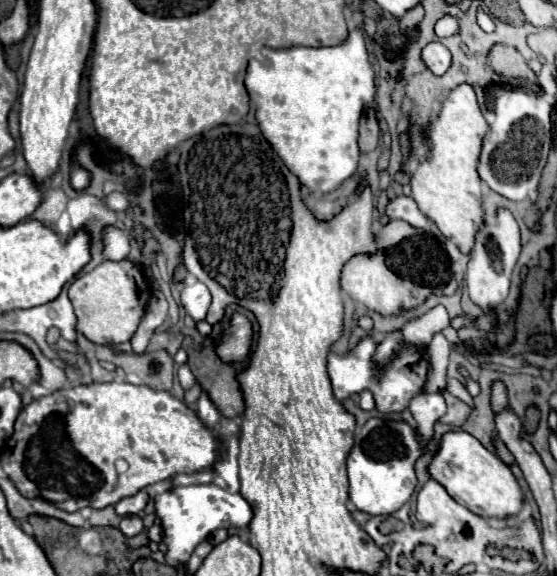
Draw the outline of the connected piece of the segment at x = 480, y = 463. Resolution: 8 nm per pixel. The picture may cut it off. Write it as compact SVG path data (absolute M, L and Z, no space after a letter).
M463 430L449 432L443 436L441 450L429 464L429 474L447 488L453 500L457 500L481 518L505 520L517 516L523 510L525 496L511 468L505 462L501 462L493 452L485 450L477 438Z

